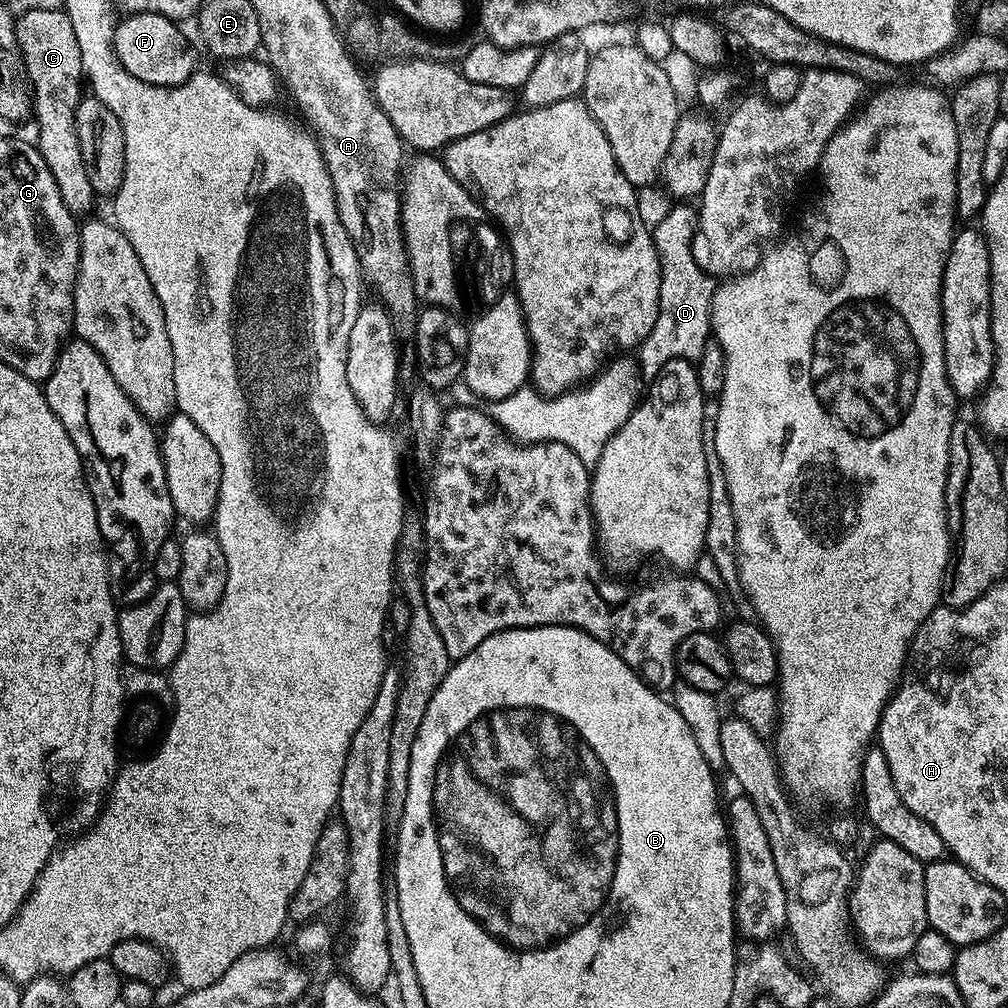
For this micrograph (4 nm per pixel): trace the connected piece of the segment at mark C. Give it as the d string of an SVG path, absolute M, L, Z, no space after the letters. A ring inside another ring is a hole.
M35 6L27 10L21 11L21 16L17 15L14 20L16 29L16 41L20 47L20 57L24 60L24 69L28 75L28 86L32 94L31 111L36 116L36 137L34 143L39 148L42 158L46 162L46 166L50 170L50 174L54 174L54 182L58 186L58 194L62 194L62 202L66 202L66 206L73 214L81 214L80 212L88 212L92 208L92 200L94 201L94 193L90 186L90 174L86 174L86 162L82 162L82 146L78 146L78 130L76 129L76 111L78 110L78 102L82 95L82 85L85 83L84 67L82 66L82 50L78 50L78 38L74 35L74 26L70 26L70 18L59 7L42 8Z

